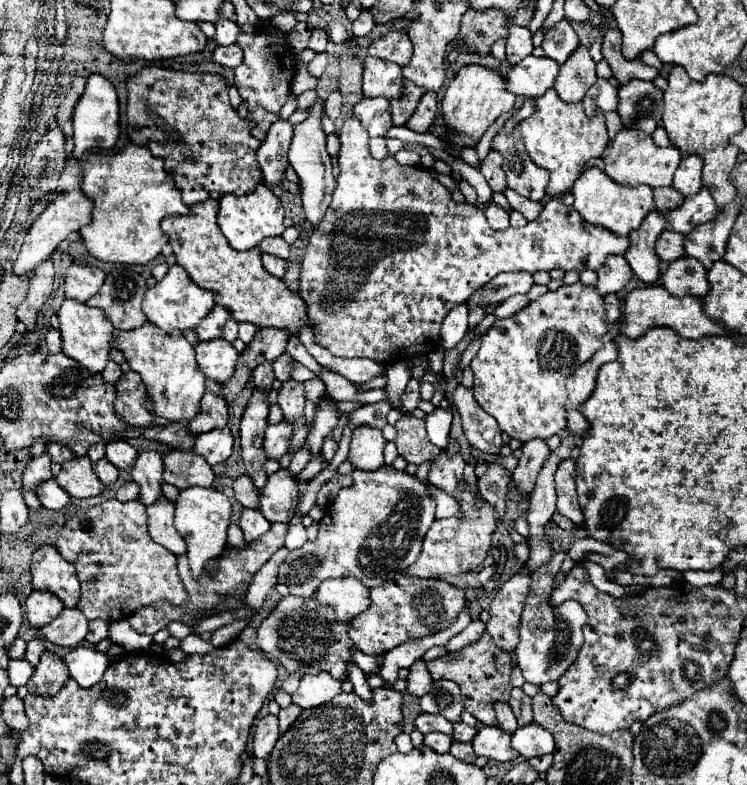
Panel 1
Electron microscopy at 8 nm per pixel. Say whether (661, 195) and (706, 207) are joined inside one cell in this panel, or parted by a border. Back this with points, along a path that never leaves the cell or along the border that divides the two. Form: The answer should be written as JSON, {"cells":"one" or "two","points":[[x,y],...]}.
{"cells":"two","points":[[661,213],[665,212],[667,209],[672,209],[675,208],[677,205],[682,204],[685,197]]}

